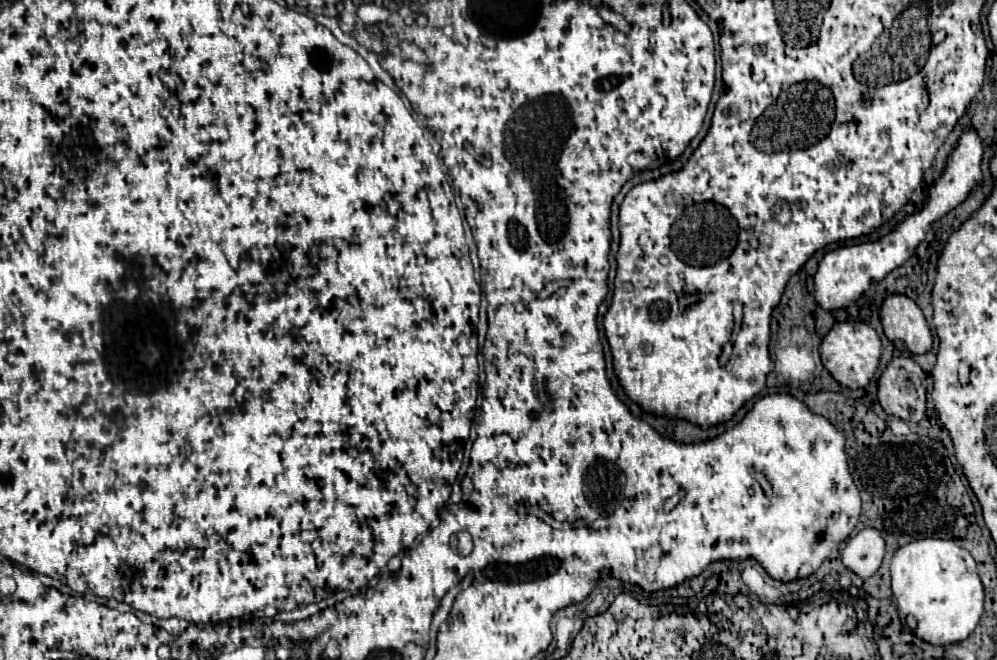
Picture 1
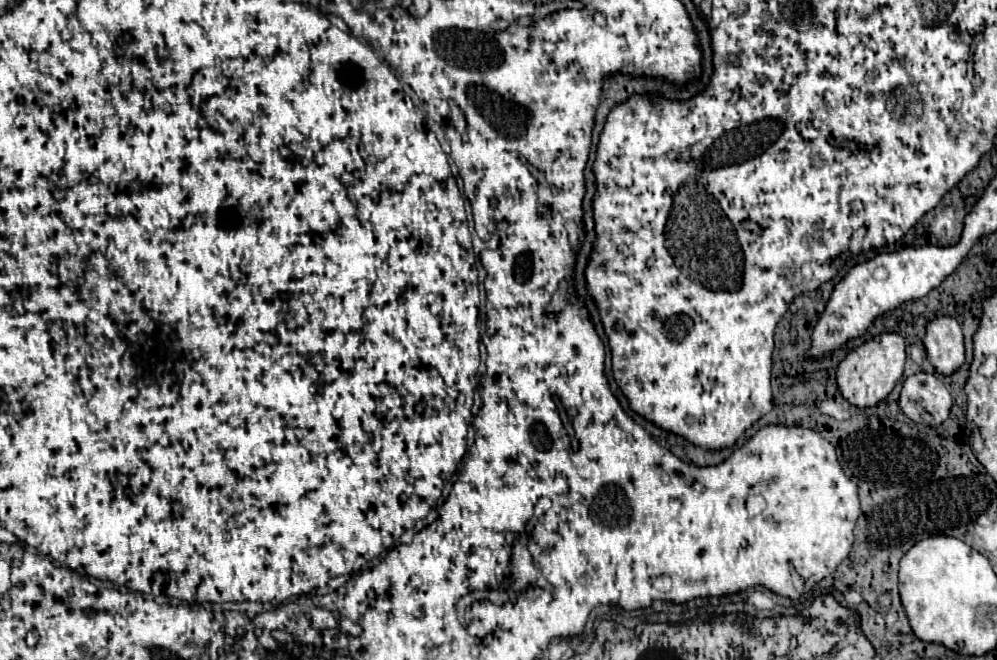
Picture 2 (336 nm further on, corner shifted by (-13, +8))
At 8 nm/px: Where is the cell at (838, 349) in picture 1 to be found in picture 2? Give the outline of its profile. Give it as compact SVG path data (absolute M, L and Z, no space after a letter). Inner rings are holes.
M880 334L856 350L852 350L838 366L836 370L836 384L840 394L858 408L868 408L876 406L882 402L896 386L896 382L902 378L904 372L904 362L906 362L906 352L904 352L904 338L900 334Z

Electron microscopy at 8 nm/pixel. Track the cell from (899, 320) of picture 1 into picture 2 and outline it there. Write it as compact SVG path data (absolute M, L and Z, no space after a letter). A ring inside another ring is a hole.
M940 316L928 322L924 346L930 364L936 368L938 374L944 376L950 376L960 370L966 360L962 328L954 318Z

